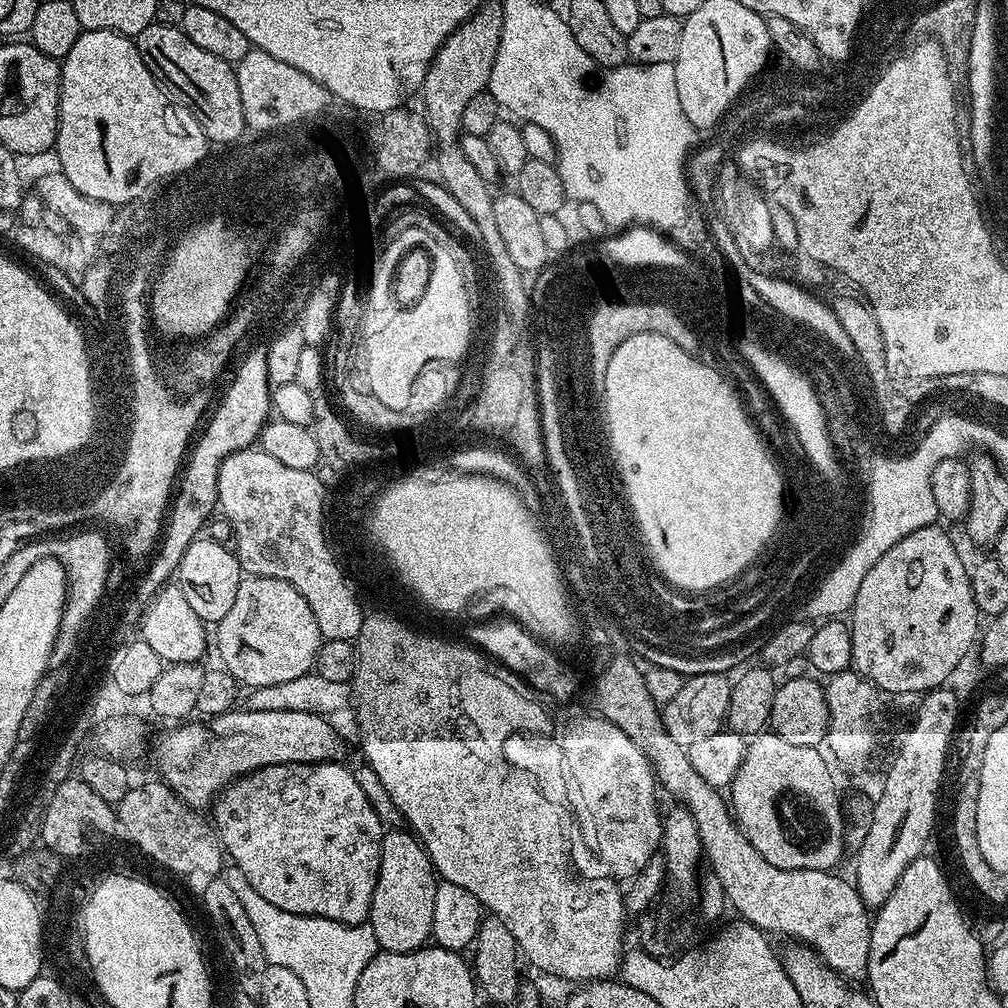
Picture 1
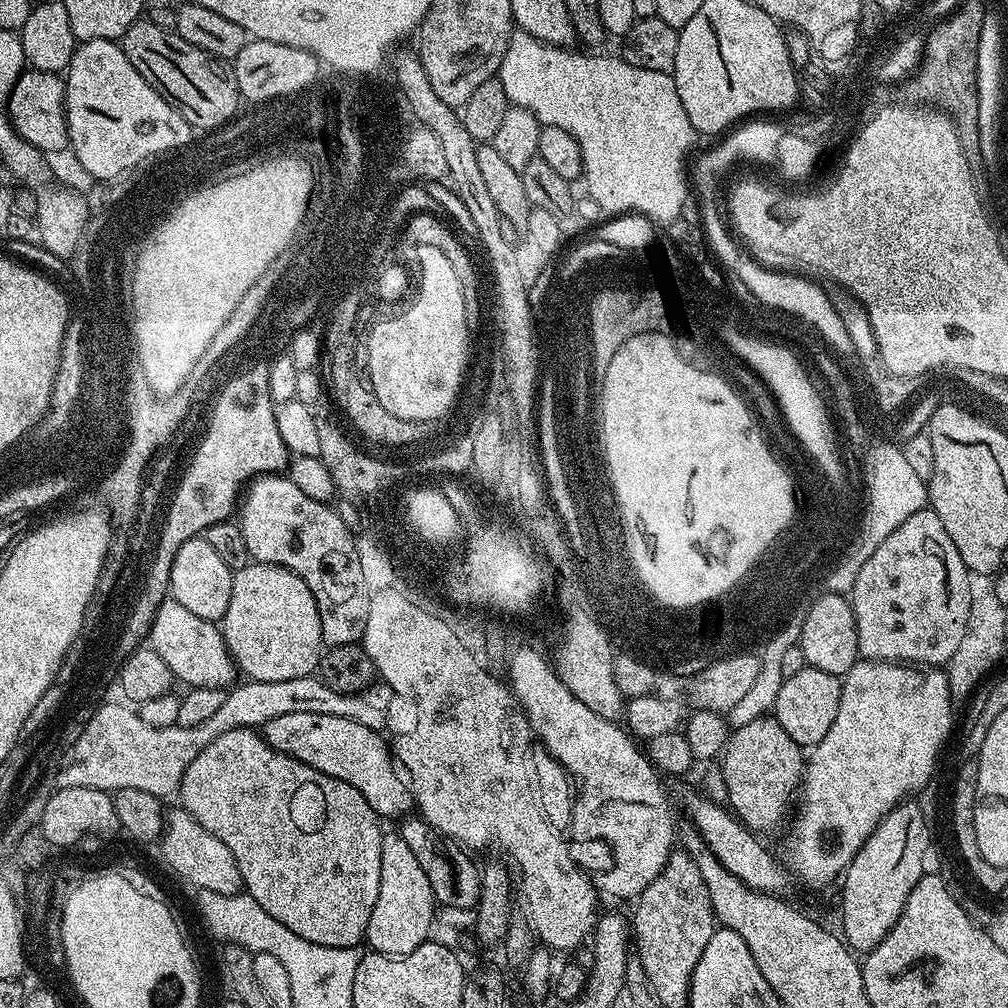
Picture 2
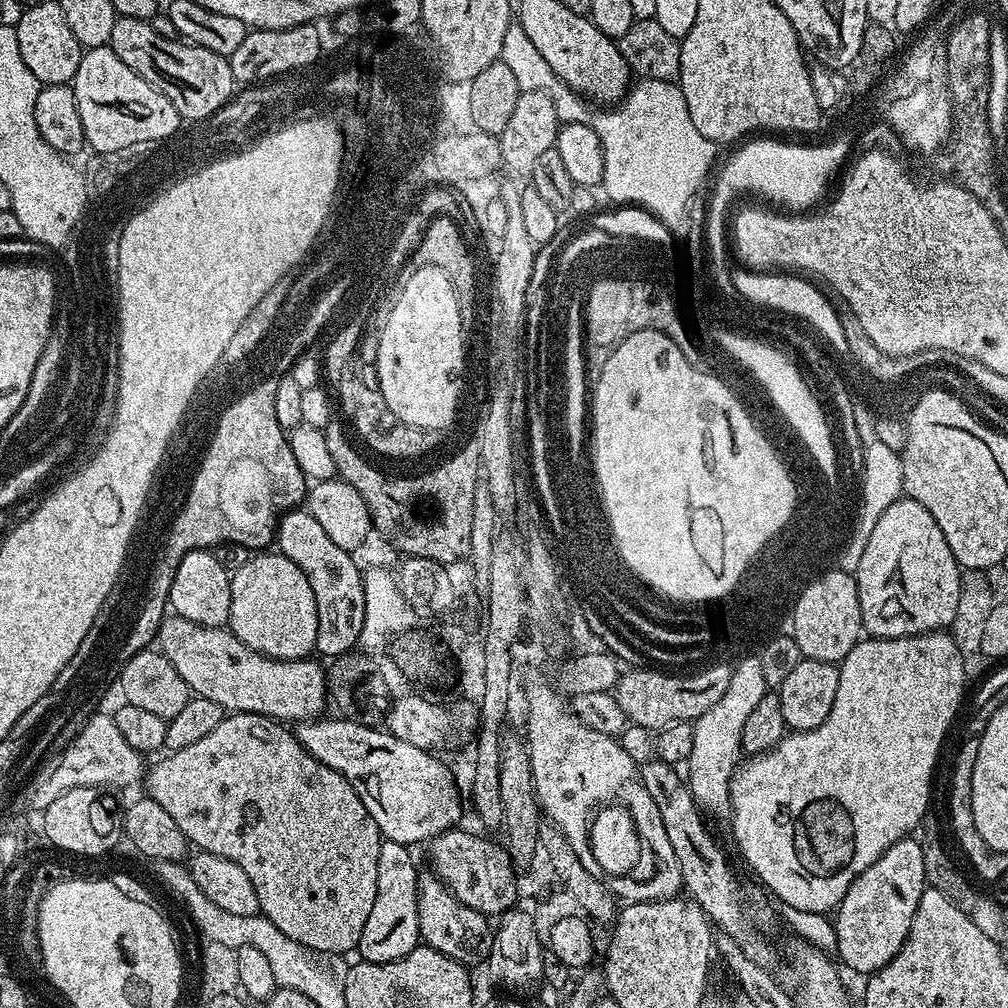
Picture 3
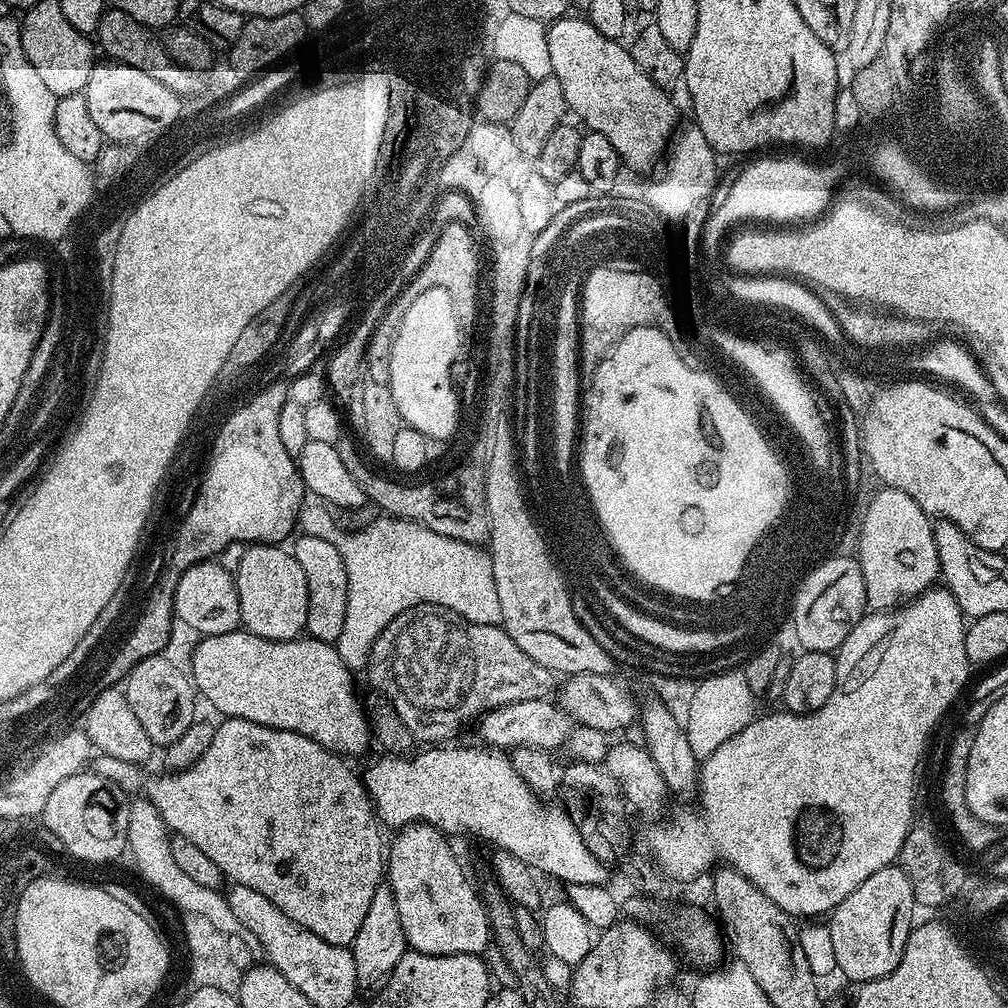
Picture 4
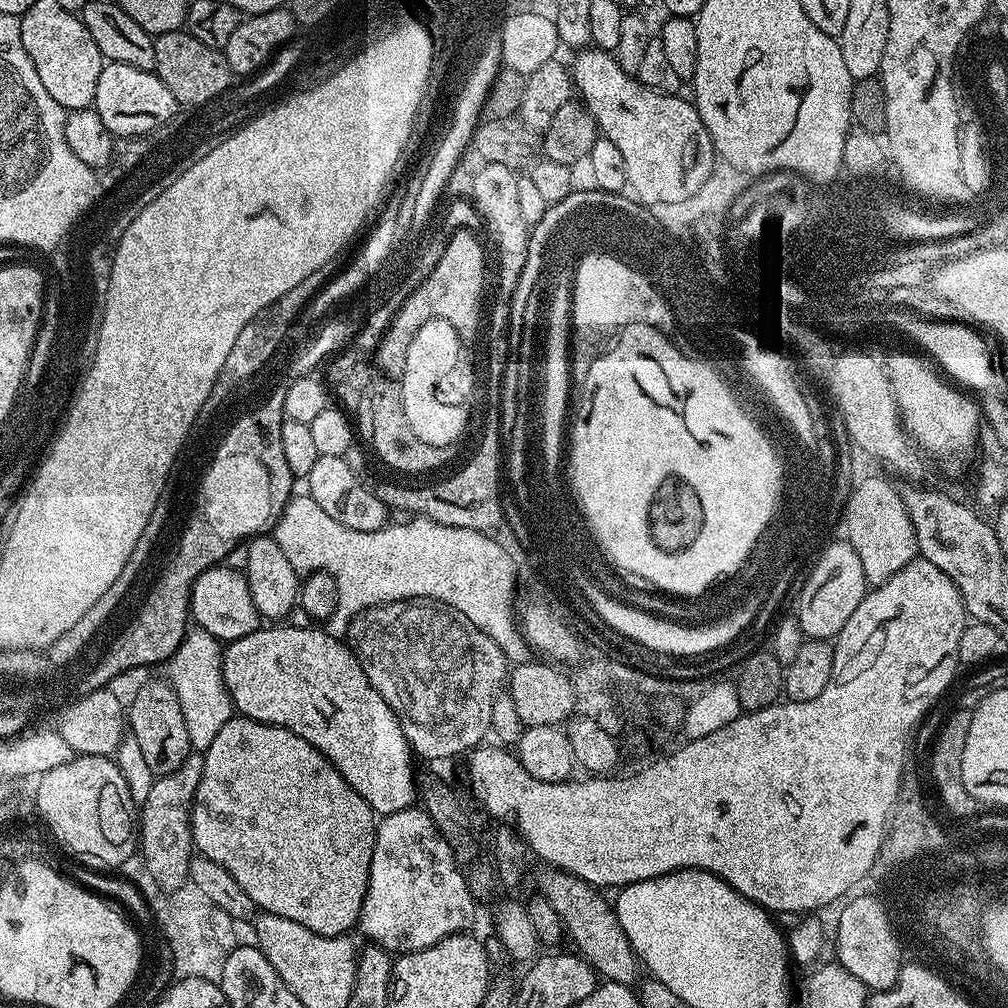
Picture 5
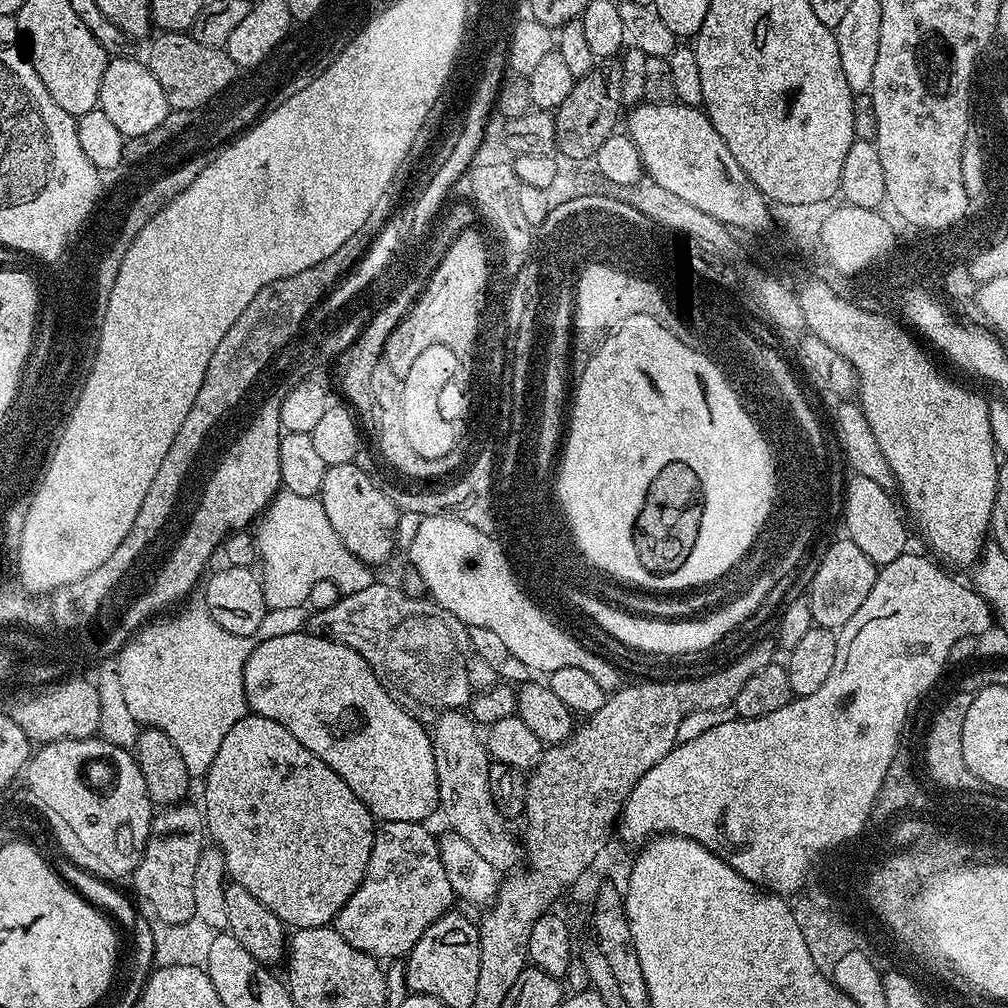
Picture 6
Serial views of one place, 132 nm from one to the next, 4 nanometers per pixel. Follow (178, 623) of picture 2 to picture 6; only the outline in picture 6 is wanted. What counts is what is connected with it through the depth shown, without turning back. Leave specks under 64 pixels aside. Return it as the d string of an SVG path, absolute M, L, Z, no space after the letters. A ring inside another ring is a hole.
M307 630L260 640L244 667L244 693L255 715L286 726L306 750L318 754L318 758L354 790L377 821L418 824L427 821L432 811L437 811L440 799L429 729L423 728L411 716L413 713L380 685L366 658L350 650L350 646Z

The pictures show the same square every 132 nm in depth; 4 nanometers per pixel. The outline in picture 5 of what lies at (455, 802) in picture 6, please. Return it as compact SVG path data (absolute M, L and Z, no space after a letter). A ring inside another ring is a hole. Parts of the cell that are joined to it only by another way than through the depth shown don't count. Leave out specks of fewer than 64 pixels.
M561 868L544 871L548 872L542 873L536 880L537 886L540 887L537 888L539 895L550 901L554 910L558 910L558 918L564 923L567 939L572 939L572 944L576 947L573 949L583 956L588 965L605 981L635 985L635 980L641 979L642 965L618 922L615 907L609 901L608 904L604 901L605 893Z

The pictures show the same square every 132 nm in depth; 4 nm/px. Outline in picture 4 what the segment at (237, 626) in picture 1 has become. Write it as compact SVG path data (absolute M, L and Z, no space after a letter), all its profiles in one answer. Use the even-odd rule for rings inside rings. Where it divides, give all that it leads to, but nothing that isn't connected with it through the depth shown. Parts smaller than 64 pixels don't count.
M250 544L235 572L240 622L247 631L271 640L295 640L306 629L306 574L287 547Z

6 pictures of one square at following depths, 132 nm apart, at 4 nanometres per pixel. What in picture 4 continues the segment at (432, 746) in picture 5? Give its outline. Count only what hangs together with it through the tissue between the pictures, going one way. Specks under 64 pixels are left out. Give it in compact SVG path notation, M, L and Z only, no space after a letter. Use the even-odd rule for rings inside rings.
M419 604L406 609L378 634L366 669L368 680L381 692L383 699L397 712L421 745L444 746L468 723L479 721L485 712L493 712L514 702L542 700L558 688L557 673L538 666L530 654L518 650L518 642L503 627L494 624L471 624L456 612L440 604Z

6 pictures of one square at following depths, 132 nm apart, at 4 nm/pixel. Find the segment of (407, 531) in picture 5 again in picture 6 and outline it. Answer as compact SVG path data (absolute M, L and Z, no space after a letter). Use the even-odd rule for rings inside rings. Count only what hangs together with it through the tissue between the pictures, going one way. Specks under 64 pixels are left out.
M283 490L277 492L276 497L269 502L268 507L259 517L254 528L254 535L260 585L269 608L303 605L317 582L334 582L334 586L338 586L342 594L366 590L366 586L374 582L373 569L354 554L350 554L346 546L342 546L342 538L338 538L334 526L330 526L330 518L326 518L326 510L317 497L302 498L302 494ZM426 516L412 536L408 556L428 587L427 595L469 629L481 628L504 643L520 664L549 674L568 666L581 667L605 690L621 687L622 676L608 658L594 654L575 635L563 632L521 584L512 581L506 557L479 530L453 516Z

